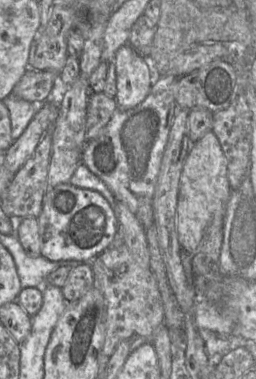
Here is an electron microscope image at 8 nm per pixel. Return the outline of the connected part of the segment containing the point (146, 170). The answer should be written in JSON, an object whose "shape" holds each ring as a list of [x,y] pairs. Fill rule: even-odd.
{"shape":[[[171,75],[156,76],[145,100],[134,108],[117,108],[107,125],[94,139],[86,143],[82,153],[81,163],[105,183],[117,201],[124,203],[129,208],[140,221],[144,230],[154,223],[151,204],[169,133],[179,109],[172,92],[172,85],[177,79]]]}

